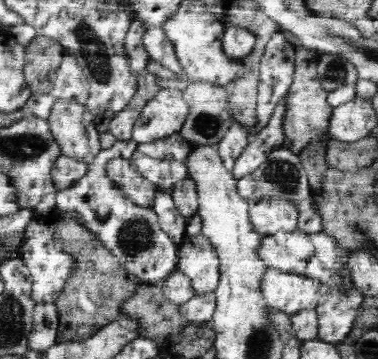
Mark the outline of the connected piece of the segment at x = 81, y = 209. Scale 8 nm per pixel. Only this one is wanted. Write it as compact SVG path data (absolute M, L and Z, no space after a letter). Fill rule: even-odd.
M132 138L127 141L115 141L109 149L103 149L87 164L83 177L73 181L65 189L55 190L57 214L77 213L82 222L95 233L104 249L119 260L120 267L132 273L142 283L159 285L164 277L176 269L178 245L167 230L163 230L159 214L152 207L135 204L122 191L116 189L107 178L105 165L115 156L130 159L138 143Z

